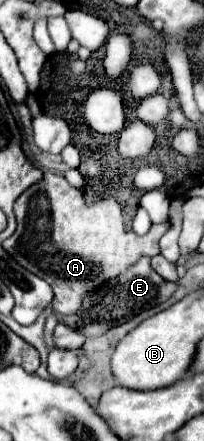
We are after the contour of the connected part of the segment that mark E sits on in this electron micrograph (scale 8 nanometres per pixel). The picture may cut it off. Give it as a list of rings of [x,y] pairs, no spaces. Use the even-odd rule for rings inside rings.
[[[139,258],[139,262],[131,264],[123,274],[119,274],[117,278],[109,280],[107,284],[99,286],[93,292],[87,292],[83,296],[83,304],[81,310],[77,314],[71,316],[63,316],[57,314],[57,320],[71,326],[73,330],[81,332],[85,338],[97,338],[101,334],[105,334],[109,328],[119,326],[123,322],[127,322],[129,318],[137,316],[139,312],[153,308],[157,304],[163,304],[165,300],[171,298],[171,294],[177,290],[175,282],[167,282],[163,280],[153,268],[151,268],[151,258]]]

